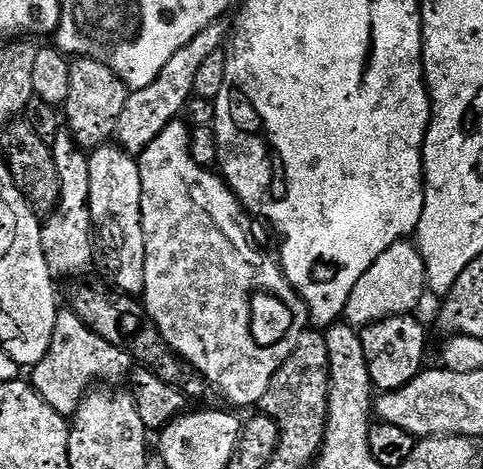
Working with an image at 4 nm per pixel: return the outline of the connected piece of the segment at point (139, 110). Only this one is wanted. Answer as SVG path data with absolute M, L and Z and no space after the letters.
M219 19L204 27L204 31L196 34L184 47L180 47L180 51L176 51L176 55L172 55L172 59L168 59L160 75L156 75L156 79L152 79L150 85L145 85L143 89L135 89L127 96L116 134L117 144L127 153L141 155L148 143L152 143L152 139L156 139L156 135L160 135L160 131L164 131L164 127L168 127L171 121L177 120L189 106L191 98L194 97L196 75L204 59L219 52L225 41L227 44L228 33L226 37L224 22L225 20Z

